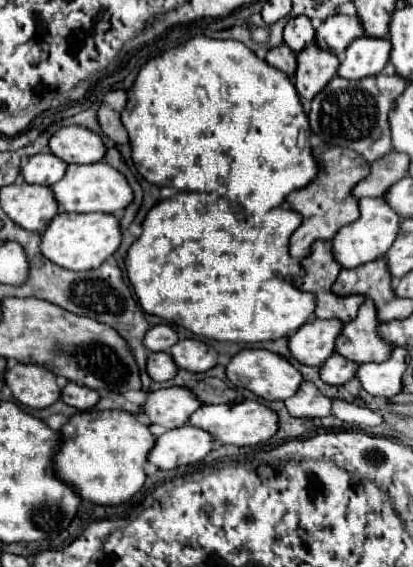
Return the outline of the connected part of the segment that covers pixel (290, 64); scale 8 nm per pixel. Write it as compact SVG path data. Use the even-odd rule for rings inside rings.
M280 44L266 54L266 62L272 66L278 66L282 72L286 72L290 78L294 78L296 72L296 52L290 50L286 44Z

